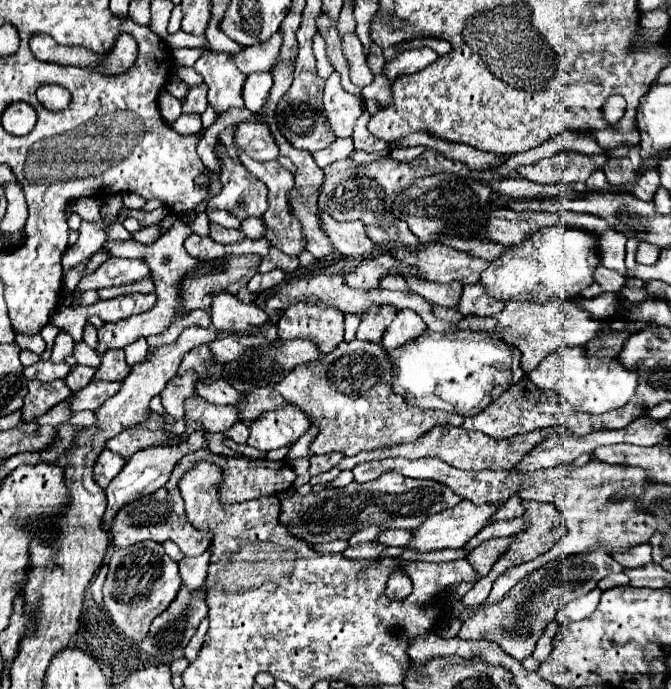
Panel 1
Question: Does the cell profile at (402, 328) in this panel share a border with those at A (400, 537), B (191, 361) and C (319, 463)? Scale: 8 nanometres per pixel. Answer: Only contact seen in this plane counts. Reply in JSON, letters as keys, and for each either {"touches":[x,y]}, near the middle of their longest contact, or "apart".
{"A":"apart","B":"apart","C":"apart"}

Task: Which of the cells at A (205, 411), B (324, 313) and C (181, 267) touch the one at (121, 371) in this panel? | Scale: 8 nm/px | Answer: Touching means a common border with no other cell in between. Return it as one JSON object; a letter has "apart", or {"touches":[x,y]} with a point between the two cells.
{"A":"apart","B":"apart","C":{"touches":[111,349]}}

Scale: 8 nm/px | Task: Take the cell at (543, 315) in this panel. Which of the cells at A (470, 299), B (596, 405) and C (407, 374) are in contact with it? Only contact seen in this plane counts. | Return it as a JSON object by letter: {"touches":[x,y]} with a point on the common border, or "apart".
{"A":{"touches":[501,311]},"B":{"touches":[552,352]},"C":{"touches":[499,337]}}

